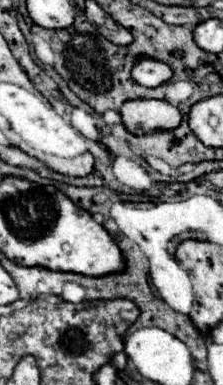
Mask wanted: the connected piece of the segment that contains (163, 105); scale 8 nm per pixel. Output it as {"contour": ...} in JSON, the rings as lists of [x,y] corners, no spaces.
{"contour":[[[131,99],[119,109],[123,127],[133,135],[145,135],[163,129],[175,129],[181,123],[181,113],[175,105],[161,99]]]}

